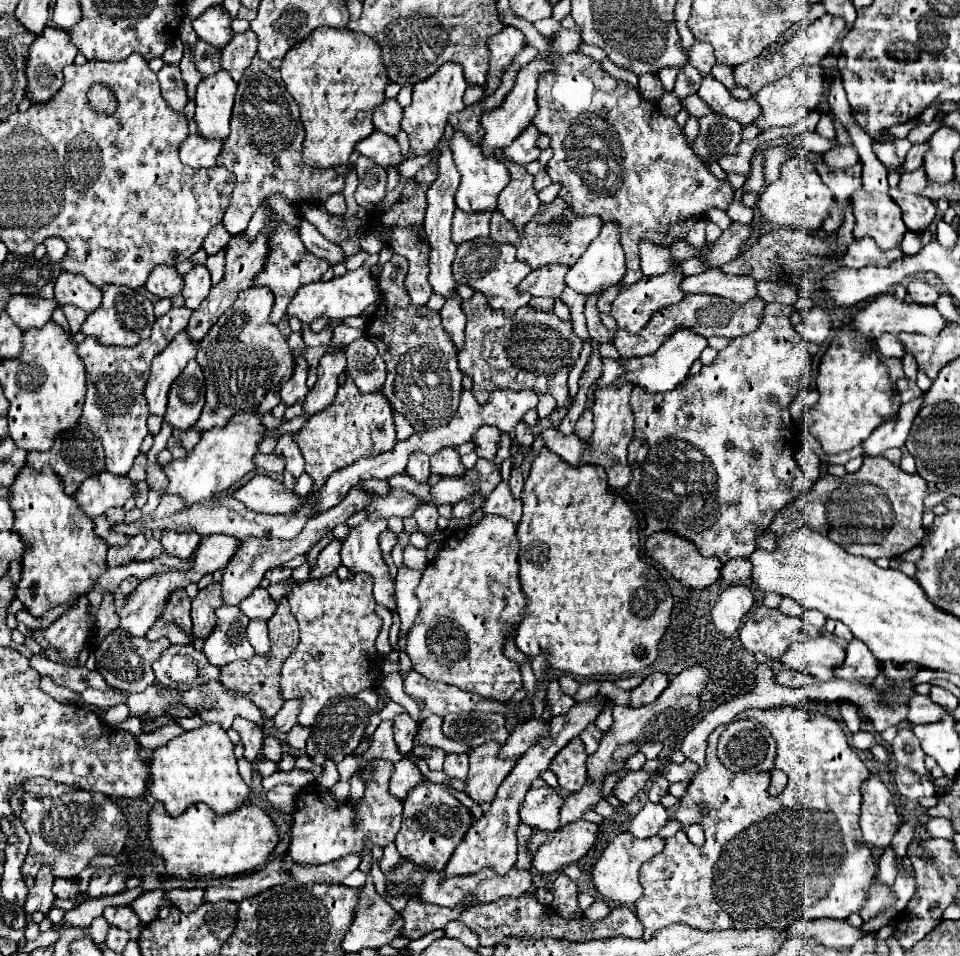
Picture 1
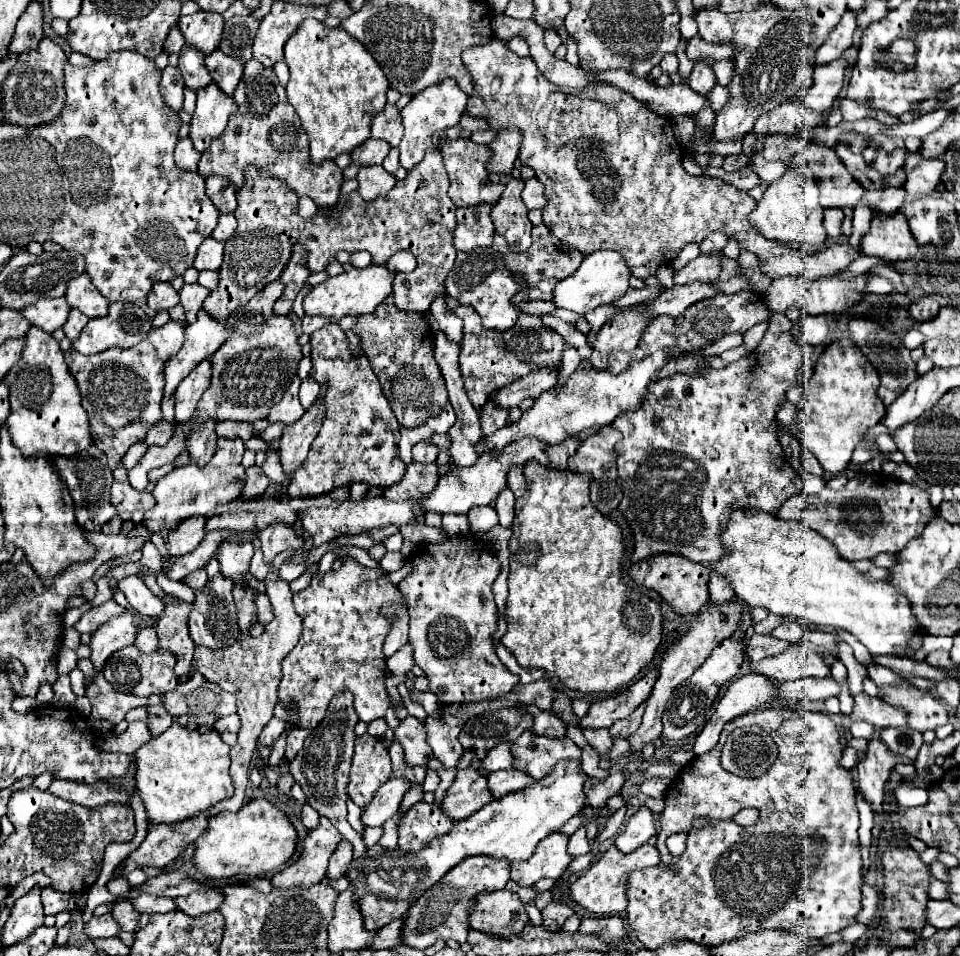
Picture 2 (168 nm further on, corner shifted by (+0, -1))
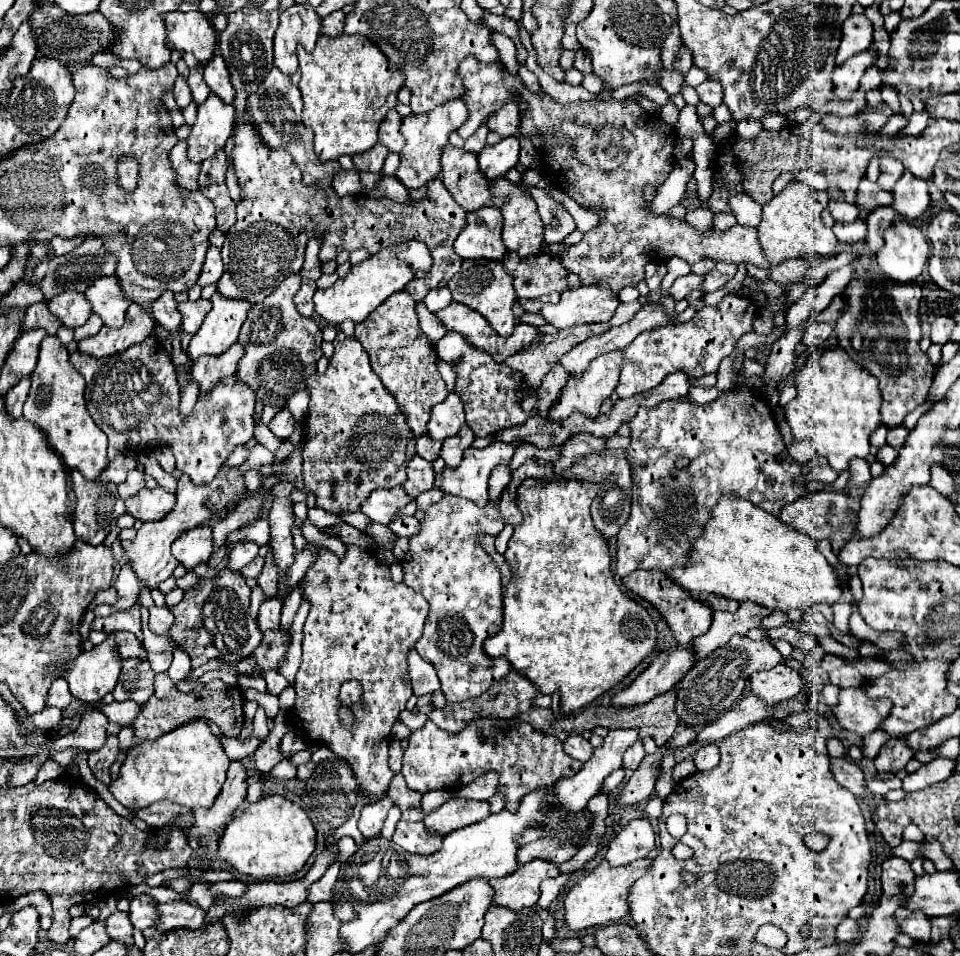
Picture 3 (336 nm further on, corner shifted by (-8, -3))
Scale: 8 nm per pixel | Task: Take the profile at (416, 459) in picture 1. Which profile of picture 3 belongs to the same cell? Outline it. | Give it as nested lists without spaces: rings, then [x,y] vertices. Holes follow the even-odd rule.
[[[427,433],[417,437],[417,455],[423,457],[425,461],[435,461],[439,457],[439,451],[441,451],[441,441],[433,441]]]

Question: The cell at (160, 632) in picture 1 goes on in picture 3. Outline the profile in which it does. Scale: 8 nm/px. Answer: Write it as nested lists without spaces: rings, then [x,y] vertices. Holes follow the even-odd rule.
[[[127,631],[117,633],[115,643],[117,643],[117,651],[121,653],[121,659],[129,659],[129,657],[147,659],[147,651],[143,649],[143,645],[137,641],[133,633],[127,633]]]

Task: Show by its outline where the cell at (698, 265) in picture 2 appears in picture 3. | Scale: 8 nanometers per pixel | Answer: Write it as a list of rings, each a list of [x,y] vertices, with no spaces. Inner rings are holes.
[[[689,273],[685,277],[677,277],[669,289],[669,297],[673,297],[675,301],[685,299],[693,289],[701,289],[701,283],[703,283],[701,277],[703,275],[695,275],[695,273]]]

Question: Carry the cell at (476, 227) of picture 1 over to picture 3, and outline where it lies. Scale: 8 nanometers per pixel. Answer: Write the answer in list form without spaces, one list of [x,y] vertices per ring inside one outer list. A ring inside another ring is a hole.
[[[483,207],[467,213],[467,225],[455,241],[455,251],[463,259],[503,261],[507,249],[501,241],[501,211]]]

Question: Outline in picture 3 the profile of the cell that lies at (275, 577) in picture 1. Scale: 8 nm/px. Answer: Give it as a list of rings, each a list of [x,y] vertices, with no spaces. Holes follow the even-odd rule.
[[[255,557],[251,563],[245,565],[245,569],[241,569],[239,573],[245,577],[245,579],[257,579],[259,573],[261,573],[261,567],[263,567],[263,557]]]

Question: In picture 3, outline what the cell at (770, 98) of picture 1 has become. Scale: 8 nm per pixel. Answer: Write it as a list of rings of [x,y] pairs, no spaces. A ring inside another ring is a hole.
[[[871,45],[869,51],[853,55],[853,59],[847,59],[843,65],[837,65],[833,71],[835,95],[839,99],[849,99],[849,95],[859,89],[859,81],[865,69],[873,67],[875,63],[877,63],[877,47]]]

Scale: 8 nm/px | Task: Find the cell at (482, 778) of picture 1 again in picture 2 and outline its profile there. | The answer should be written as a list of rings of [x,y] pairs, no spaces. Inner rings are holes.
[[[473,767],[457,769],[457,777],[443,799],[443,811],[453,821],[459,821],[477,813],[489,801],[493,801],[493,793],[487,779]]]

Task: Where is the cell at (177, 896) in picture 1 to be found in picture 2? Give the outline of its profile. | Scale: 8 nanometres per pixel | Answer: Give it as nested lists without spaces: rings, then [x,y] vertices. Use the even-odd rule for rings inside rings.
[[[139,895],[135,899],[131,899],[133,907],[141,913],[169,913],[169,911],[177,911],[177,903],[171,897],[157,897],[157,895]]]

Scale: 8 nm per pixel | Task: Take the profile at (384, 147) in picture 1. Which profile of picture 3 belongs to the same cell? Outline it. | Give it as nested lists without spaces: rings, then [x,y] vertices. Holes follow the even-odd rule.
[[[375,145],[371,147],[369,151],[365,153],[359,153],[353,157],[353,163],[355,163],[355,169],[357,171],[369,171],[369,173],[379,173],[381,167],[383,167],[383,161],[387,157],[389,151],[385,151],[383,145]]]

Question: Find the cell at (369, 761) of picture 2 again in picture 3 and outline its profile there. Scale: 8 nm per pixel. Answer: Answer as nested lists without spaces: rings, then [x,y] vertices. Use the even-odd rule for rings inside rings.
[[[347,545],[347,551],[343,557],[337,557],[335,553],[327,549],[319,549],[317,559],[311,563],[311,567],[307,569],[301,581],[301,589],[303,589],[303,599],[309,601],[311,609],[303,629],[305,633],[303,661],[293,685],[297,699],[295,699],[295,705],[292,708],[293,716],[290,719],[291,721],[297,719],[300,731],[311,743],[323,743],[337,757],[343,757],[351,765],[359,783],[369,793],[369,801],[377,801],[385,795],[393,779],[393,773],[388,765],[388,749],[389,741],[391,741],[389,735],[407,699],[413,695],[407,653],[415,649],[415,643],[421,637],[429,603],[425,603],[425,597],[421,597],[417,591],[413,591],[405,583],[393,583],[389,575],[389,565],[383,565],[375,557],[375,551],[361,549],[357,545]],[[349,679],[355,679],[361,683],[363,697],[359,703],[349,705],[355,721],[351,727],[345,727],[339,721],[339,689]]]

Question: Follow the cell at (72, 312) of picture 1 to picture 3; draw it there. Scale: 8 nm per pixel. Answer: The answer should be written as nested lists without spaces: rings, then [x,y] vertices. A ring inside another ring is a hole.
[[[93,313],[85,325],[81,325],[81,327],[75,329],[75,341],[81,341],[81,339],[87,339],[87,337],[97,335],[97,331],[99,331],[101,327],[103,327],[103,321]]]

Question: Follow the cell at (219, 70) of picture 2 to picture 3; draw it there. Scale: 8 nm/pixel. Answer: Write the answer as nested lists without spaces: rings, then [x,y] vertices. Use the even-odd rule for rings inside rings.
[[[215,55],[215,57],[207,63],[207,67],[205,67],[205,71],[203,71],[203,79],[205,79],[205,83],[209,85],[211,93],[215,93],[223,103],[227,103],[227,105],[233,103],[235,93],[233,93],[231,81],[229,81],[229,71],[227,71],[225,61],[221,59],[221,55]]]

